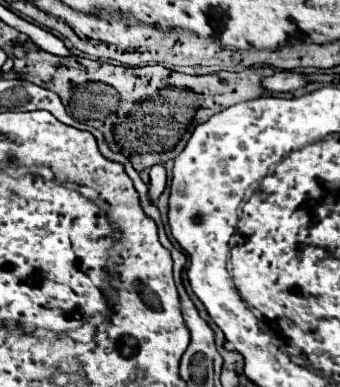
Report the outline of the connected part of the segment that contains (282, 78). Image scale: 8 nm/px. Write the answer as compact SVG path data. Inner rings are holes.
M275 72L271 78L261 80L261 86L267 92L293 92L305 84L305 78L295 72Z

